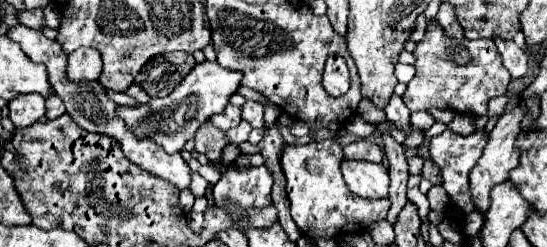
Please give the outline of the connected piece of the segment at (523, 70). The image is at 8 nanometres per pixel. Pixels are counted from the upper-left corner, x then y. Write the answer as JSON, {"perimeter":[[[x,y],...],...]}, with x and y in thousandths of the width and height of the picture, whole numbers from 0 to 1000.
{"perimeter":[[[905,146],[901,162],[905,162],[909,202],[920,235],[920,259],[934,291],[934,308],[938,316],[960,308],[963,300],[963,259],[967,259],[963,219],[938,162],[916,162],[916,146]]]}

